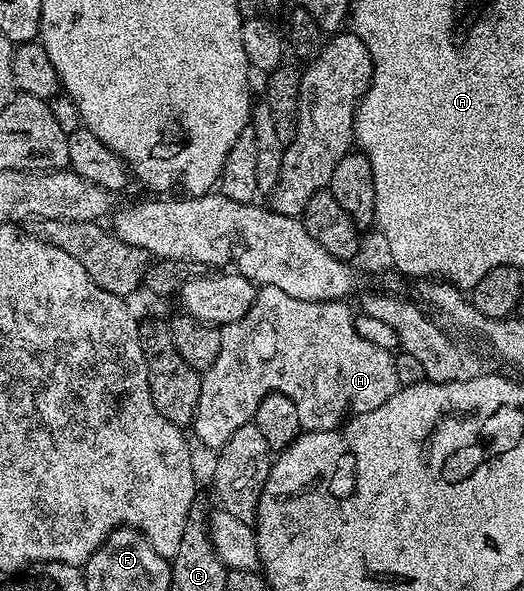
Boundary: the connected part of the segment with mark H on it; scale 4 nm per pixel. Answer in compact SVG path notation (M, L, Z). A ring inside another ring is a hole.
M260 286L247 315L235 323L220 326L219 356L209 369L201 373L199 403L195 407L191 432L207 448L220 451L239 427L252 422L254 410L251 401L249 405L249 389L282 393L291 399L305 431L335 429L350 415L375 411L379 403L387 403L399 388L395 379L394 354L383 351L383 347L374 347L360 337L353 322L354 310L349 310L345 304L344 300L291 299L291 295L279 291L279 287Z

